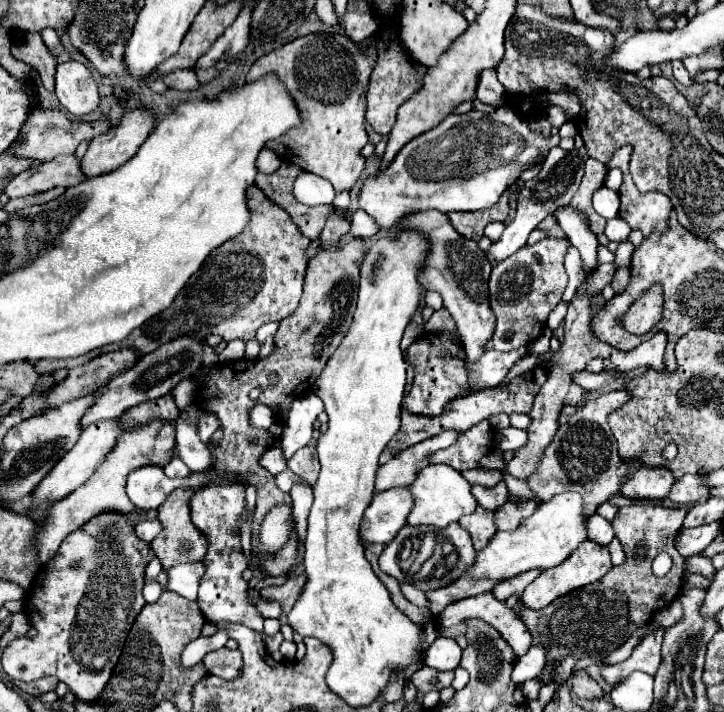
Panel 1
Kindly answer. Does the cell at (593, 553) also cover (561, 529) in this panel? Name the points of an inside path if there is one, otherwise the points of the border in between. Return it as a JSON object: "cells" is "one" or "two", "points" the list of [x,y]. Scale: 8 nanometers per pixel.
{"cells":"two","points":[[542,570],[547,570],[563,563],[587,539]]}

